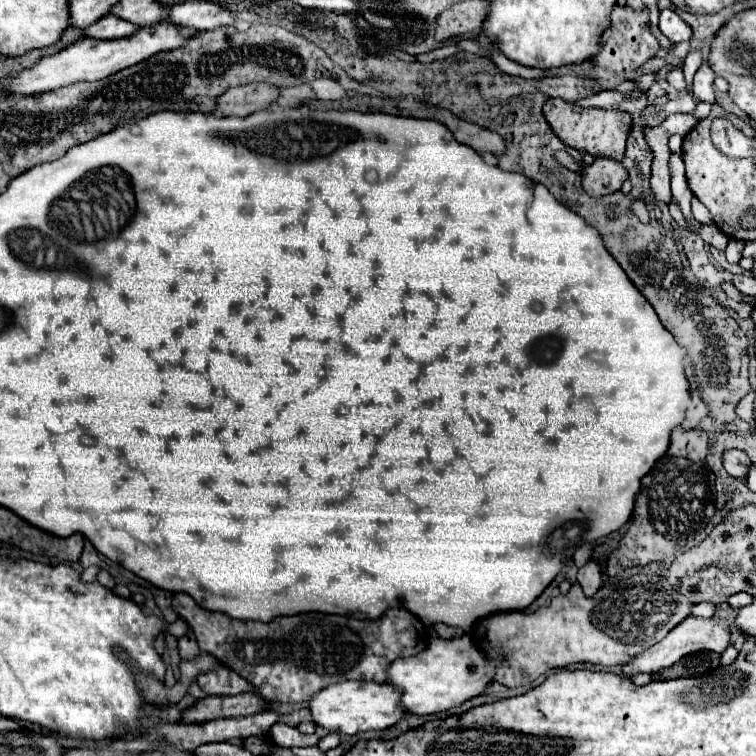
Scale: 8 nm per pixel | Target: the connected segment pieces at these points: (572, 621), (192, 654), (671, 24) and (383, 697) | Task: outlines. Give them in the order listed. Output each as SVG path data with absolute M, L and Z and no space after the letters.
M634 574L626 578L626 588L622 580L614 580L602 586L592 598L586 598L582 588L572 584L572 594L556 596L550 606L538 608L536 612L492 614L480 620L470 636L488 656L508 652L506 660L496 670L494 682L514 688L534 682L552 668L566 668L578 662L600 666L622 666L632 662L634 656L658 644L664 634L684 622L692 606L690 598L680 598L664 576Z
M192 634L180 638L180 656L182 656L184 660L196 660L196 658L200 656L200 648L198 648L196 640L192 638Z
M672 8L660 10L660 32L670 40L670 42L682 42L692 38L692 28L680 20L680 16Z
M340 682L332 684L318 694L312 696L310 700L310 712L314 716L314 722L328 732L338 732L338 734L358 734L366 730L384 730L394 724L398 724L406 710L400 702L402 692L400 688L392 684L378 684L378 682Z

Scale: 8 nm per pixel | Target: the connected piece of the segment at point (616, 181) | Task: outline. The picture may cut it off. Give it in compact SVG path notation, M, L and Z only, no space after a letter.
M596 158L582 170L582 188L592 198L618 192L626 180L628 180L626 168L610 158Z

